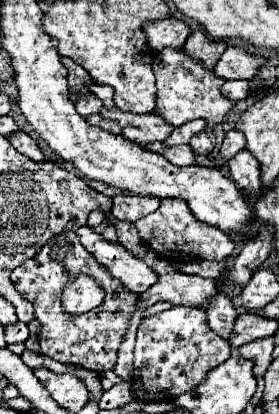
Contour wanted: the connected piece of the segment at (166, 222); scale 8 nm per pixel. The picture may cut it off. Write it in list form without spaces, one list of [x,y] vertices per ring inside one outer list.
[[[161,199],[159,209],[139,219],[135,227],[139,229],[139,235],[143,237],[145,245],[153,249],[157,255],[169,259],[171,263],[199,261],[199,259],[221,261],[221,259],[227,259],[235,249],[229,235],[223,235],[223,231],[215,227],[207,227],[205,223],[199,223],[195,215],[191,215],[187,203],[183,203],[181,199]]]

